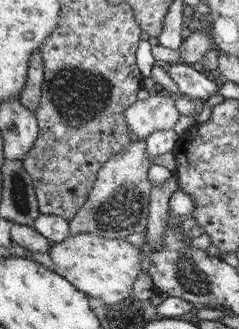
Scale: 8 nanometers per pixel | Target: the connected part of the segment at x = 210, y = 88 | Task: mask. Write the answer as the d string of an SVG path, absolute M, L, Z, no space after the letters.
M171 63L171 67L167 69L167 75L173 79L179 93L187 95L191 99L207 101L209 97L217 95L217 91L219 91L217 83L209 81L205 75L197 73L195 69L191 69L183 63Z

